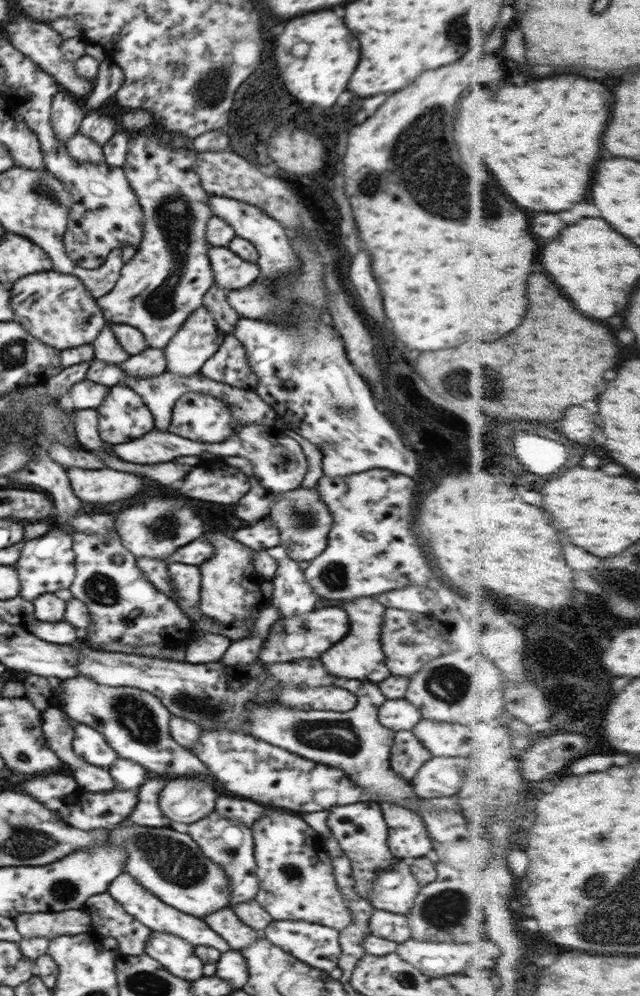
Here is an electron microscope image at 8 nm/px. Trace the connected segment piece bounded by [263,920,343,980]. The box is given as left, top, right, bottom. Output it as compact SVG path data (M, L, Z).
M273 920L265 929L263 936L274 946L279 946L294 958L305 962L308 966L327 972L336 980L343 976L338 962L341 955L339 932L335 929L306 921Z

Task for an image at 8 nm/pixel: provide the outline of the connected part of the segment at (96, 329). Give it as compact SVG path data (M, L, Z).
M54 269L26 275L10 288L10 307L14 321L22 325L34 338L60 351L92 344L102 329L108 325L95 299L84 283L71 274Z

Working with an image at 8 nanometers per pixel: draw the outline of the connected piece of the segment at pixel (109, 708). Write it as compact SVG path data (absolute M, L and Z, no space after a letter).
M79 676L64 680L60 688L63 690L56 696L62 702L58 705L64 708L68 718L76 724L86 724L101 732L120 757L140 763L145 769L148 768L150 774L154 772L157 776L170 776L170 779L180 776L200 776L205 780L216 782L215 776L208 770L208 767L192 751L179 745L172 738L169 729L172 714L163 706L157 696L131 687L100 685L92 679Z

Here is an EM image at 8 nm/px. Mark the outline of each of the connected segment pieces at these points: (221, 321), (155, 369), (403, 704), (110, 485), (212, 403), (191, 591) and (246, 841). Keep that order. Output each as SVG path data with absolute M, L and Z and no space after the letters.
M214 284L204 294L202 304L214 318L217 327L224 331L226 335L230 335L241 318L228 303L227 293L225 289Z
M147 348L117 365L129 376L152 378L166 371L165 351L162 348Z
M405 698L386 699L379 707L378 719L386 728L398 732L399 730L412 730L422 719L422 714Z
M102 468L102 470L68 470L68 478L72 484L74 494L84 502L120 502L122 498L128 500L144 490L146 480L140 480L134 474L124 474L118 470Z
M198 391L188 392L176 401L172 424L168 430L182 436L182 438L194 440L194 442L224 442L234 432L239 432L239 430L232 430L232 424L230 424L232 418L229 402L223 402L221 398L214 398Z
M168 562L167 569L171 585L178 596L176 602L182 612L193 622L195 610L200 609L201 570L199 566L183 562Z
M213 810L206 818L198 820L196 824L188 824L187 833L198 844L202 854L218 863L225 870L232 905L239 902L248 902L255 898L259 886L258 878L255 875L257 864L254 856L254 841L251 827L233 818L218 816L218 813Z

